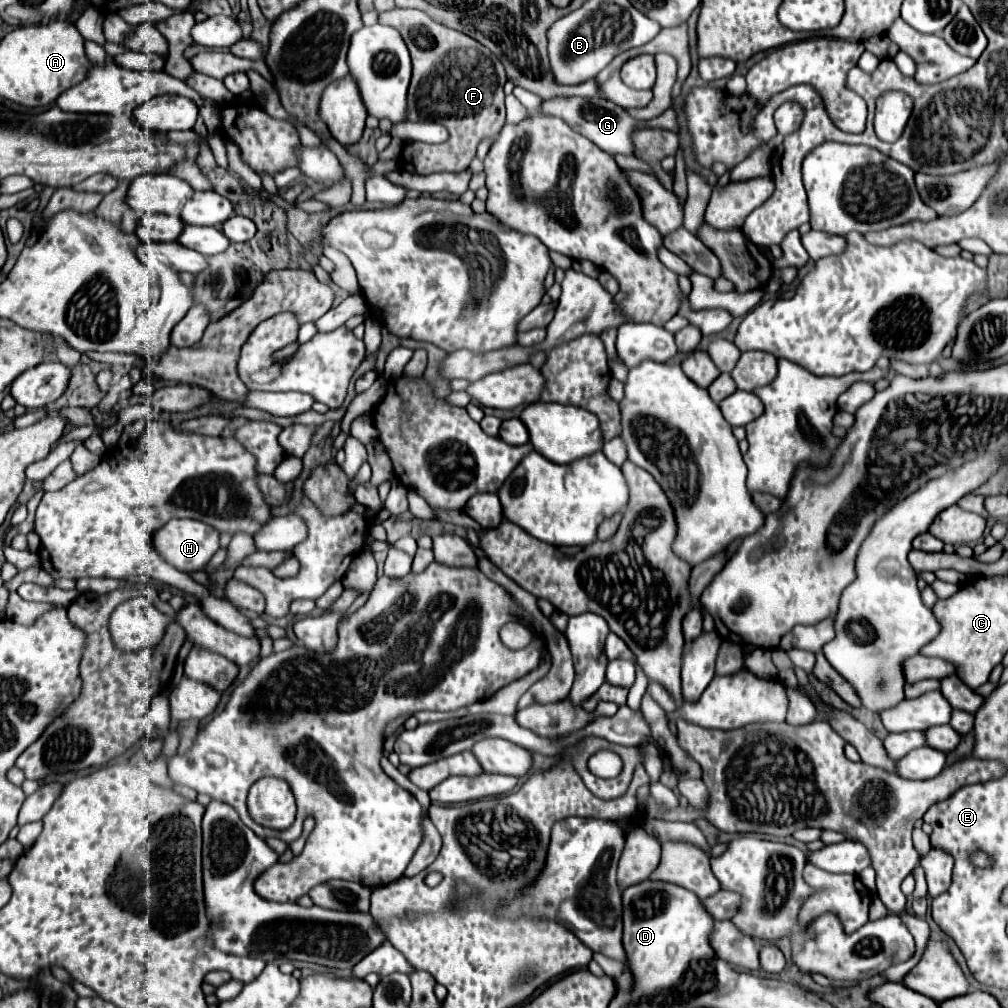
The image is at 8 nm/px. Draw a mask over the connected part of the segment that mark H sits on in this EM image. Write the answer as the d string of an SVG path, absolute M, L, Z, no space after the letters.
M171 519L153 535L153 547L155 547L155 551L159 551L159 555L165 563L173 565L175 569L179 569L183 573L191 573L191 571L203 569L207 565L207 561L215 555L215 551L219 549L219 533L201 521Z

